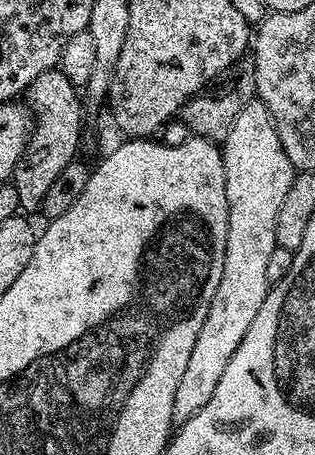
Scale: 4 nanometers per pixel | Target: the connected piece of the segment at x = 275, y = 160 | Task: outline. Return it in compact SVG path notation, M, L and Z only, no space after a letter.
M257 100L236 116L236 124L232 124L232 132L228 132L220 149L224 160L224 188L230 205L224 268L216 296L212 296L210 301L208 316L204 316L204 324L200 324L192 356L188 356L188 368L184 368L184 376L180 376L180 384L176 388L173 421L178 424L187 422L193 414L200 412L200 408L204 408L204 404L208 404L208 400L212 400L216 384L220 384L220 376L224 376L228 360L232 360L232 352L240 348L240 340L244 332L248 332L248 324L256 320L256 312L260 312L260 304L264 304L268 289L268 260L276 245L274 229L278 206L284 204L284 196L288 196L288 188L292 188L296 173L288 156L284 156L270 113L265 104Z

